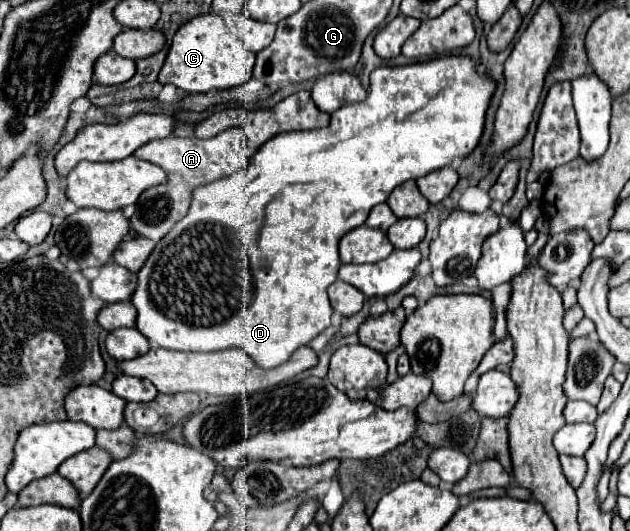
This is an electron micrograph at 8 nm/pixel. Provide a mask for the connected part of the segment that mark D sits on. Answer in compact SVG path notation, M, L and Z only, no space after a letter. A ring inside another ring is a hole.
M447 55L423 63L403 65L403 67L379 67L371 73L367 99L363 103L343 105L341 109L337 109L331 115L327 127L309 129L309 131L287 131L275 135L273 139L269 139L259 147L259 151L251 157L247 169L233 173L231 177L217 179L213 183L197 187L193 191L193 201L185 219L177 221L177 225L173 225L173 229L155 245L153 253L149 255L149 261L145 261L145 265L137 273L137 289L131 297L131 303L137 309L137 323L135 323L137 331L145 335L151 343L157 343L159 347L173 351L221 351L227 347L241 347L263 369L273 369L289 361L289 357L299 347L307 345L313 337L317 337L323 329L331 325L333 309L327 299L327 287L337 281L337 271L341 267L337 253L339 239L347 231L363 225L371 207L383 203L397 185L409 179L419 179L441 167L447 167L455 159L465 159L479 145L485 129L485 113L489 109L491 97L495 95L499 83L487 73L479 73L477 65L479 63L469 55ZM183 303L189 303L189 307L193 305L193 309L183 309Z

